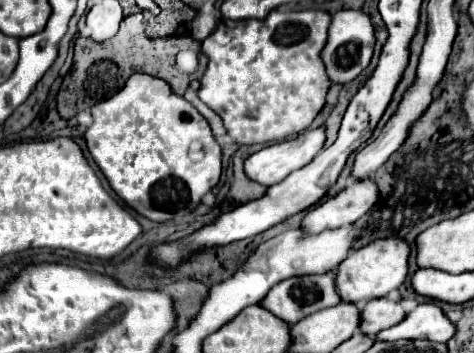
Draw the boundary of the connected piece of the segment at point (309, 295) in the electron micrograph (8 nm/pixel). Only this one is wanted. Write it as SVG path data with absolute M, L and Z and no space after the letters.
M326 272L326 274L312 274L312 276L294 276L294 278L288 278L288 280L282 280L278 282L270 292L268 296L260 302L266 310L270 310L274 316L282 318L284 322L288 324L294 324L294 322L300 322L302 318L306 318L308 314L312 312L318 312L322 308L328 308L328 306L336 306L340 300L340 294L336 290L336 272Z

